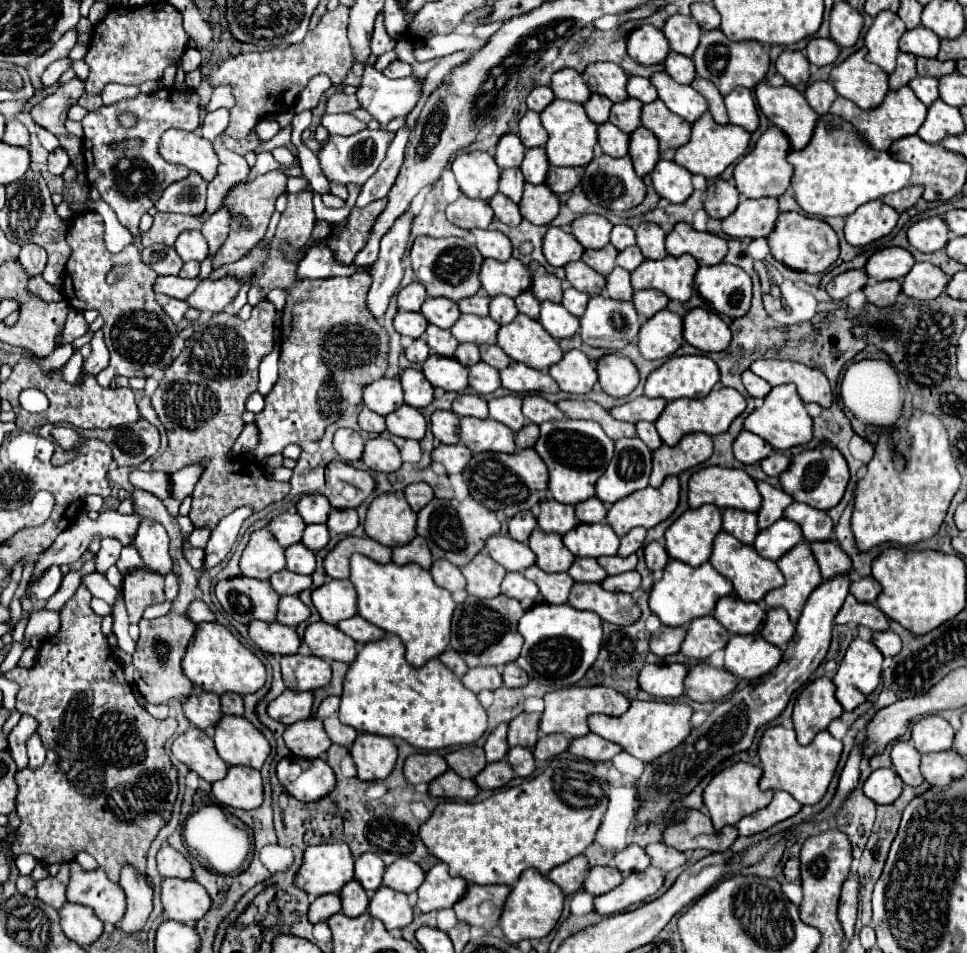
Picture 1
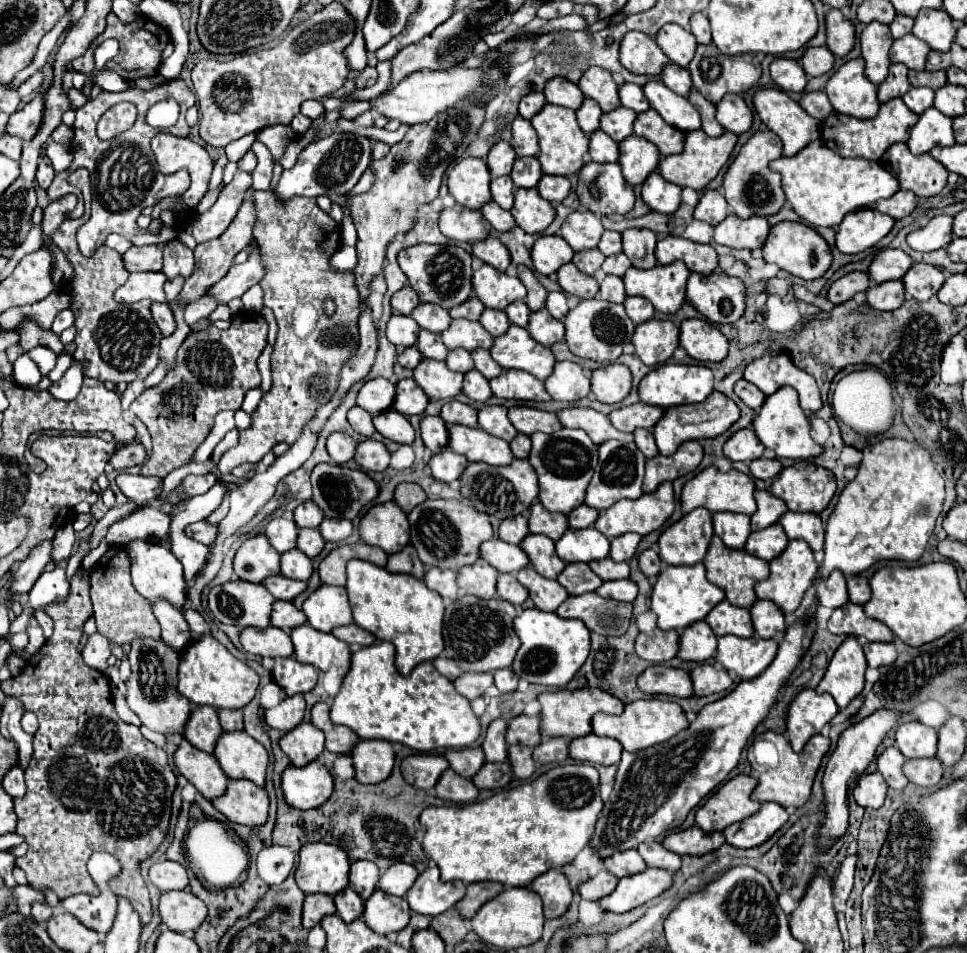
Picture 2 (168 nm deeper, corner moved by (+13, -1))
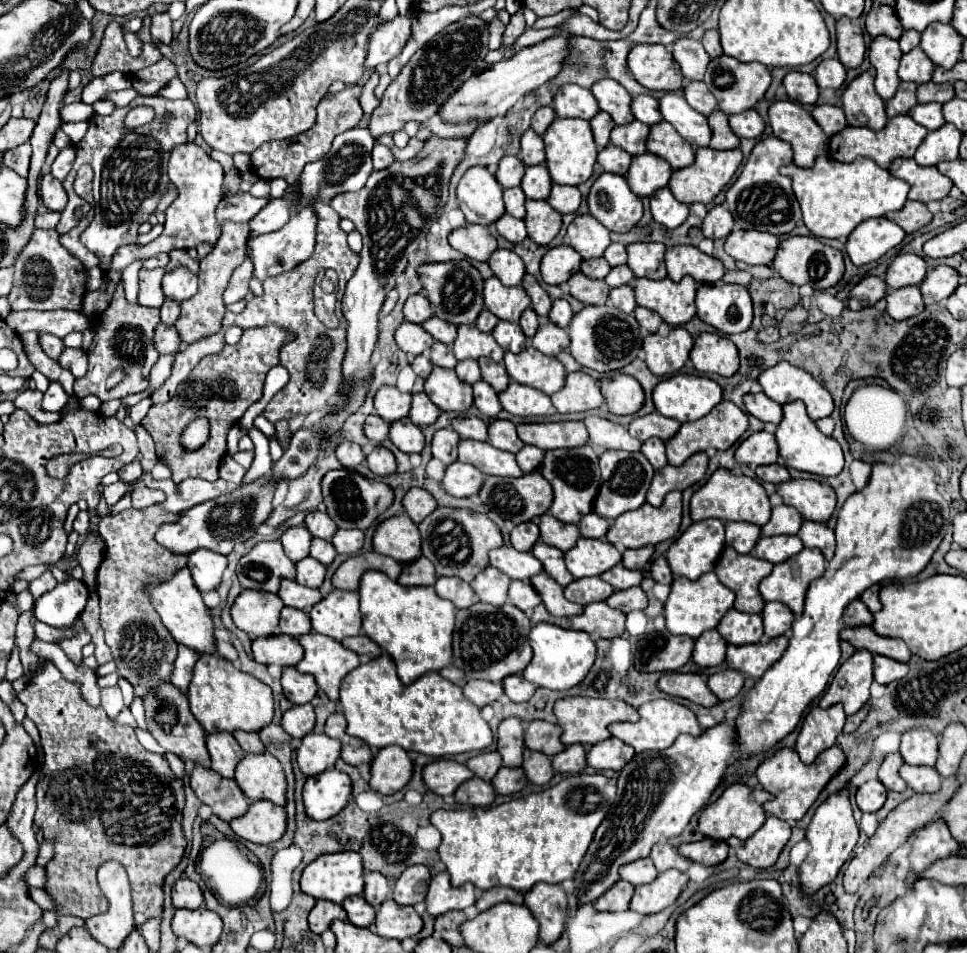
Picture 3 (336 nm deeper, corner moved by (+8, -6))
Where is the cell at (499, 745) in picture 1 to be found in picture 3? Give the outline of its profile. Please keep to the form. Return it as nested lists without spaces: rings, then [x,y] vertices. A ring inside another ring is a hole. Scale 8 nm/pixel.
[[[507,717],[501,721],[497,731],[497,751],[503,757],[503,765],[507,767],[521,767],[523,763],[523,741],[525,725],[519,717]]]

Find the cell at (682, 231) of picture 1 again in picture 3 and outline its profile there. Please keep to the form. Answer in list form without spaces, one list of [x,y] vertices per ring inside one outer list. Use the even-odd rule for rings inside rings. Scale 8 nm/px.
[[[679,245],[667,251],[665,265],[669,271],[669,277],[679,283],[685,275],[691,275],[699,283],[717,283],[725,275],[725,267],[719,259],[701,253],[697,247],[691,245]]]

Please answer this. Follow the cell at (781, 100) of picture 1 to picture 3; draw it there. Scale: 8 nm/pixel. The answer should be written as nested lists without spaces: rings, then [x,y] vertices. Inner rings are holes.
[[[777,101],[769,107],[769,123],[773,135],[793,147],[793,163],[799,167],[813,167],[815,159],[827,155],[829,137],[815,123],[799,103]]]

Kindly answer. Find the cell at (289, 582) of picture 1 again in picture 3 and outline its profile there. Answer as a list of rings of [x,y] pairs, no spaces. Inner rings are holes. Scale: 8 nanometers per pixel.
[[[285,579],[281,583],[279,597],[283,599],[283,603],[287,607],[295,607],[295,609],[309,609],[323,599],[319,589],[309,589],[309,587],[299,585],[297,581],[289,581],[289,579]]]

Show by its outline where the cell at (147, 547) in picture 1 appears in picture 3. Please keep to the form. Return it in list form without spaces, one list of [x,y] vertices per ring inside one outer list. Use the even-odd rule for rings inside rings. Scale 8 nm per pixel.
[[[179,569],[179,573],[173,575],[171,581],[161,583],[161,585],[151,585],[149,587],[149,595],[151,595],[151,603],[155,607],[155,611],[159,613],[163,625],[169,629],[169,633],[173,635],[173,639],[179,645],[185,645],[193,651],[197,651],[199,655],[203,653],[215,653],[215,625],[211,619],[209,609],[205,607],[199,589],[195,587],[189,569]]]

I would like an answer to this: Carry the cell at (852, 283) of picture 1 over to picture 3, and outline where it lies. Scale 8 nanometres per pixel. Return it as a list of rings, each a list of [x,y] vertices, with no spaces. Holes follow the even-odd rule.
[[[865,277],[859,281],[847,299],[847,307],[851,309],[865,309],[873,307],[877,301],[881,301],[887,295],[887,283],[881,277]]]

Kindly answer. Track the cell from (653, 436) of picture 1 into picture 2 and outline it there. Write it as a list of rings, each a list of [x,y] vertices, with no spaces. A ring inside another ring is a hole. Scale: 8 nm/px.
[[[646,428],[634,430],[634,442],[636,442],[638,450],[646,458],[654,458],[658,454],[658,448],[656,448],[656,442],[654,442],[654,436],[652,436],[652,430],[646,430]]]

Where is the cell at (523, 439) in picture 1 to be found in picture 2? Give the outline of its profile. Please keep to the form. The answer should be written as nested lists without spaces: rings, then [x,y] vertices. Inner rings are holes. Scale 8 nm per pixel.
[[[516,434],[510,442],[510,450],[514,458],[526,458],[526,454],[530,454],[530,438],[526,434]]]

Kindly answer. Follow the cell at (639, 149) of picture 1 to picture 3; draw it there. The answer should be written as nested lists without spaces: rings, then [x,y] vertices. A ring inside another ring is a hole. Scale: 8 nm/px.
[[[645,153],[641,157],[633,157],[627,183],[637,197],[651,197],[657,189],[667,187],[671,173],[673,169],[667,161],[657,155]]]

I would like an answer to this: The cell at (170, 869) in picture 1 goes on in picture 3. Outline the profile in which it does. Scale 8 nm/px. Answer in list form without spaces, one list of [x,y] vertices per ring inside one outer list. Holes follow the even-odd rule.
[[[181,877],[175,883],[171,897],[173,897],[173,907],[175,909],[199,909],[205,903],[201,887],[187,877]]]

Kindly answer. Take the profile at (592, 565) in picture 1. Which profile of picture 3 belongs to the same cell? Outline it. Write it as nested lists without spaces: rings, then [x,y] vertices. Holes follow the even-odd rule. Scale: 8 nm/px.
[[[587,577],[575,579],[571,585],[565,587],[565,597],[579,605],[589,605],[595,601],[605,601],[615,589],[605,583],[601,577]]]

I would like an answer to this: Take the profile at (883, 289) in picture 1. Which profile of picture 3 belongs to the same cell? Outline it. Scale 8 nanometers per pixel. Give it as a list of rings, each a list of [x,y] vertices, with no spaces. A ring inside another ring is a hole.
[[[903,287],[889,291],[885,299],[887,299],[887,313],[897,321],[915,317],[925,309],[919,287]]]

